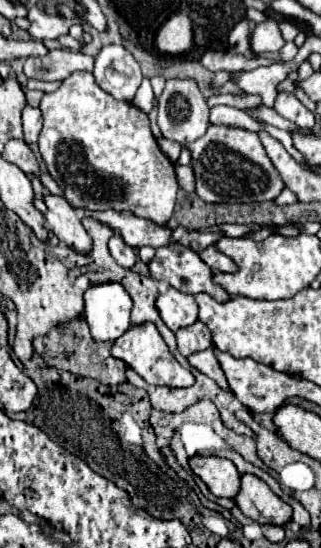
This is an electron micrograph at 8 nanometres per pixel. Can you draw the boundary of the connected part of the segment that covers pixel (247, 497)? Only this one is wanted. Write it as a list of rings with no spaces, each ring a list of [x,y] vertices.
[[[241,475],[239,493],[235,495],[237,507],[245,517],[265,525],[285,525],[291,519],[291,507],[281,501],[265,481],[255,475]]]

